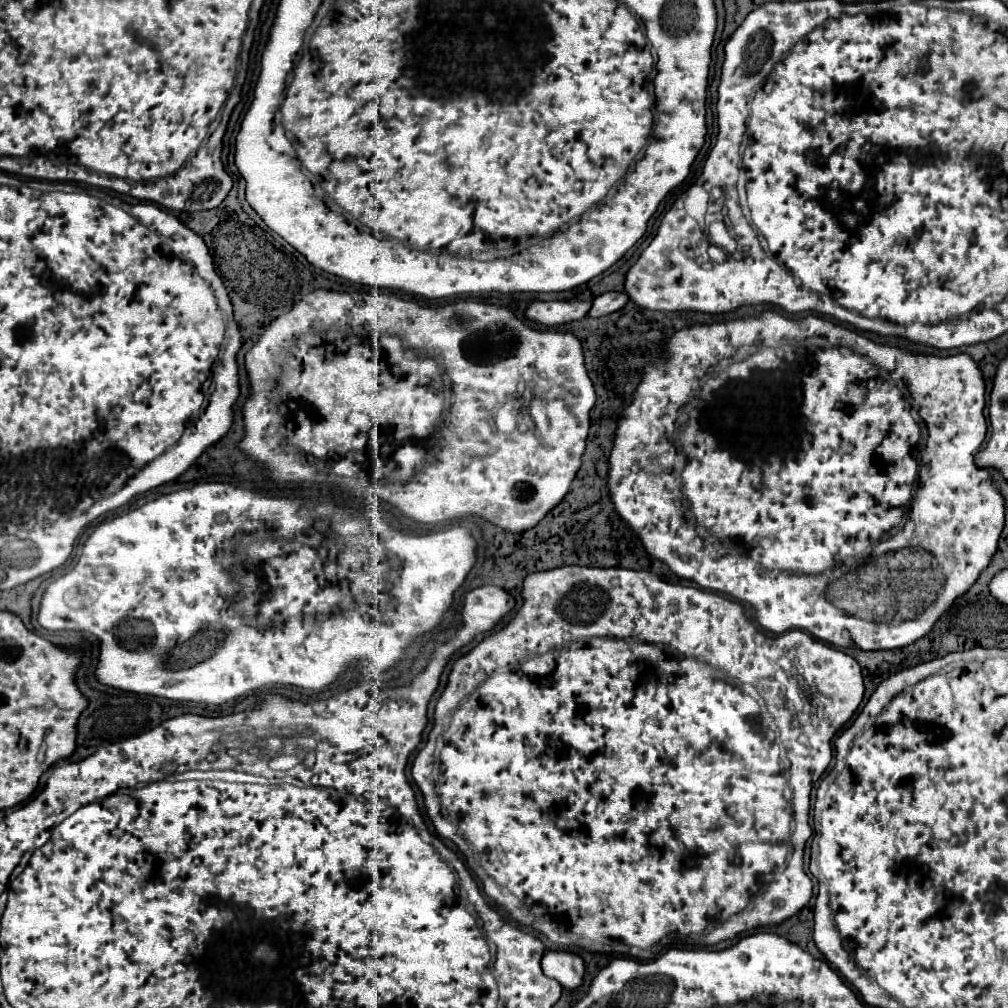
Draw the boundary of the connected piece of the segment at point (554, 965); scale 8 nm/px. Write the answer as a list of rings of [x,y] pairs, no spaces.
[[[545,952],[543,956],[543,972],[545,976],[557,980],[563,988],[575,990],[583,984],[583,958],[571,952]]]

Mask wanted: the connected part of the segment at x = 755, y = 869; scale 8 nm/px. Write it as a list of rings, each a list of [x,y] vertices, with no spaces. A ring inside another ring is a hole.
[[[559,566],[559,568],[551,568],[551,570],[539,570],[539,572],[531,572],[525,580],[523,580],[523,588],[521,588],[521,596],[523,596],[523,604],[521,608],[517,610],[517,614],[501,628],[501,630],[493,630],[489,632],[471,652],[467,652],[465,656],[457,658],[451,672],[449,672],[449,680],[447,680],[447,686],[443,690],[443,694],[439,696],[437,700],[437,708],[435,708],[435,722],[445,722],[445,718],[449,716],[449,724],[445,730],[443,724],[437,724],[435,730],[429,734],[429,740],[427,744],[417,752],[415,760],[413,760],[413,768],[411,768],[411,776],[413,776],[413,782],[417,784],[417,788],[421,790],[423,794],[423,804],[425,804],[425,810],[427,810],[427,816],[431,818],[433,826],[435,826],[435,832],[441,836],[441,838],[449,838],[451,842],[457,844],[457,848],[461,848],[463,852],[471,850],[469,852],[469,866],[471,870],[477,874],[477,878],[481,880],[483,884],[483,890],[485,894],[503,910],[509,912],[509,916],[513,920],[517,920],[519,924],[523,926],[529,926],[541,934],[545,934],[551,942],[555,944],[561,944],[561,946],[569,946],[571,942],[571,948],[573,946],[583,946],[579,942],[579,938],[587,944],[593,944],[593,952],[611,952],[611,954],[617,954],[617,956],[635,956],[633,952],[635,950],[643,950],[647,952],[649,956],[655,954],[659,948],[663,948],[667,944],[667,940],[673,936],[677,942],[681,944],[689,944],[689,940],[693,944],[703,944],[703,946],[715,946],[719,942],[725,942],[725,940],[733,940],[737,934],[741,932],[747,932],[747,930],[753,930],[753,928],[765,928],[765,926],[777,926],[781,922],[785,922],[787,918],[799,914],[805,906],[809,906],[809,900],[811,900],[811,888],[813,888],[813,882],[811,878],[803,872],[803,848],[805,848],[805,842],[807,838],[811,836],[811,826],[809,826],[809,794],[811,794],[811,788],[813,784],[821,778],[821,774],[825,772],[825,768],[829,766],[833,758],[832,741],[836,734],[843,728],[845,722],[851,720],[851,716],[855,714],[855,710],[859,708],[861,700],[863,700],[863,676],[861,676],[861,668],[859,664],[855,662],[855,658],[851,658],[849,654],[841,652],[841,650],[835,650],[819,640],[815,640],[813,636],[801,632],[801,630],[791,630],[791,632],[785,632],[781,636],[769,636],[769,634],[763,634],[753,622],[749,622],[745,618],[745,612],[743,612],[743,606],[739,602],[733,602],[733,600],[727,600],[727,598],[721,598],[719,594],[713,594],[713,592],[705,592],[705,590],[699,590],[699,588],[693,588],[693,586],[681,586],[681,584],[669,584],[669,582],[663,582],[659,580],[659,576],[651,574],[651,572],[645,572],[645,570],[627,570],[627,568],[591,568],[591,566]],[[729,678],[737,678],[741,682],[749,682],[753,684],[759,694],[765,698],[767,702],[767,710],[773,714],[775,718],[775,724],[781,732],[781,740],[789,752],[789,760],[791,760],[791,778],[789,778],[789,768],[781,768],[779,766],[779,746],[775,744],[775,734],[769,730],[767,722],[763,720],[761,716],[761,706],[757,704],[757,700],[753,700],[747,692],[743,692],[739,686],[735,686],[735,682]],[[441,734],[443,738],[443,748],[439,752],[439,778],[437,778],[437,784],[435,784],[435,778],[433,778],[433,772],[431,772],[431,766],[433,766],[433,750],[435,750],[435,740],[437,736]],[[433,786],[437,786],[437,794],[439,794],[439,802],[441,806],[433,806]]]

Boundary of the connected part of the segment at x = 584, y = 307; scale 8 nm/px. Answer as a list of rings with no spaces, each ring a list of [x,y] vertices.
[[[581,300],[533,302],[525,310],[525,316],[529,320],[535,320],[535,322],[545,324],[545,326],[557,326],[557,324],[567,324],[567,322],[585,318],[589,308],[591,308],[591,302],[581,302]]]

